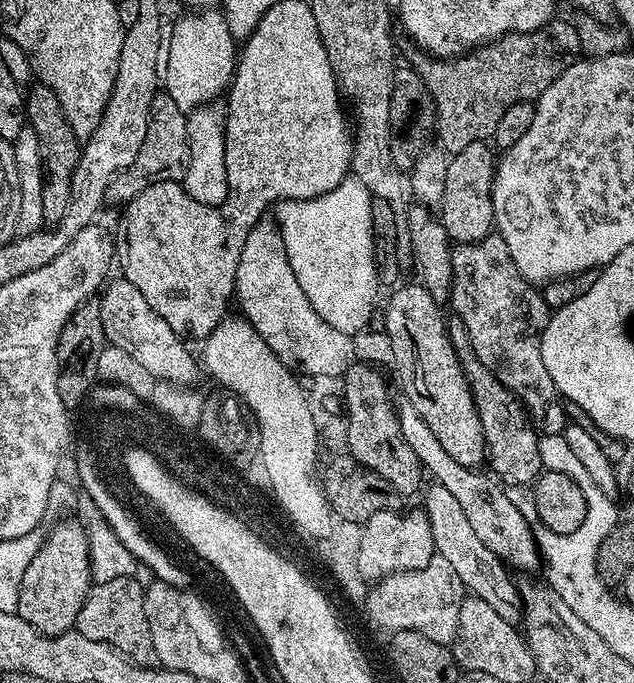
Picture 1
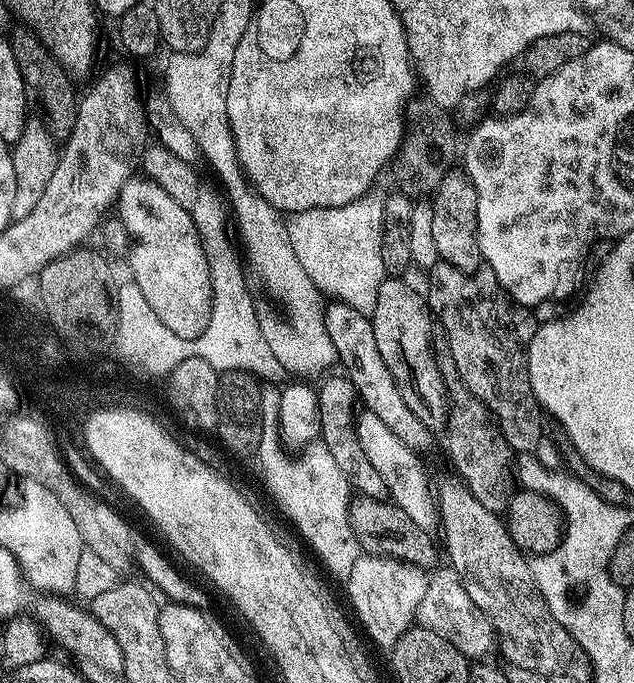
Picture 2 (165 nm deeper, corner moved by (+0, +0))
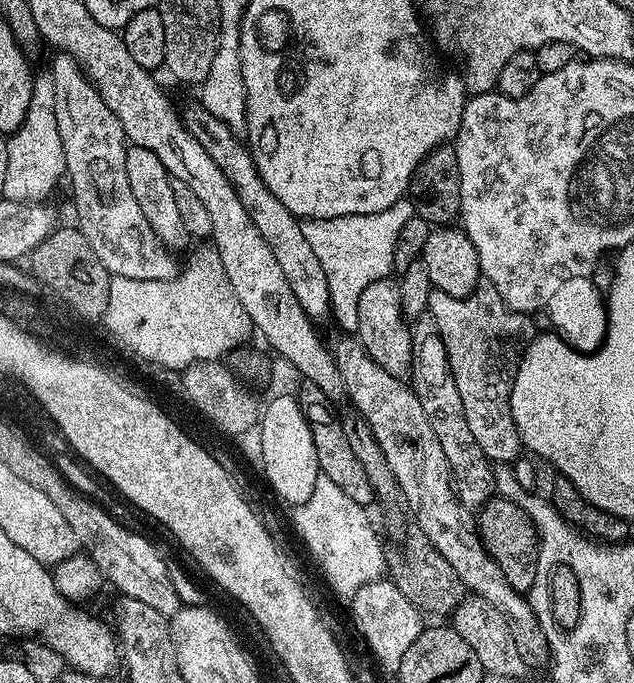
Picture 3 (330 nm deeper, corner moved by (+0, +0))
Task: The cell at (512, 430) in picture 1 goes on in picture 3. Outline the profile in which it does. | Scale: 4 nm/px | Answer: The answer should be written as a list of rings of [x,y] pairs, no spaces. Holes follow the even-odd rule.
[[[427,314],[415,317],[411,330],[410,387],[416,393],[418,402],[422,402],[422,410],[426,410],[426,418],[430,418],[430,426],[434,426],[434,434],[438,434],[438,442],[442,442],[442,451],[446,453],[446,462],[452,471],[457,500],[464,505],[465,509],[479,510],[494,495],[493,465],[486,458],[486,454],[482,454],[478,442],[474,442],[474,434],[470,434],[470,426],[466,426],[462,398],[458,398],[458,386],[454,386],[454,374],[450,370],[446,346],[438,334],[438,326],[434,318]]]

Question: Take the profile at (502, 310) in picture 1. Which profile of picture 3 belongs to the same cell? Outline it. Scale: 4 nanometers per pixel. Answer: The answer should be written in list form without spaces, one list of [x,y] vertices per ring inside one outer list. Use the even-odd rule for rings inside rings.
[[[481,279],[474,291],[462,300],[432,291],[427,315],[434,318],[446,346],[454,386],[458,386],[458,398],[462,398],[466,426],[470,426],[474,442],[478,442],[482,454],[486,454],[490,462],[516,462],[522,445],[514,426],[510,398],[520,359],[534,339],[531,315],[512,309],[495,286],[485,279]]]

